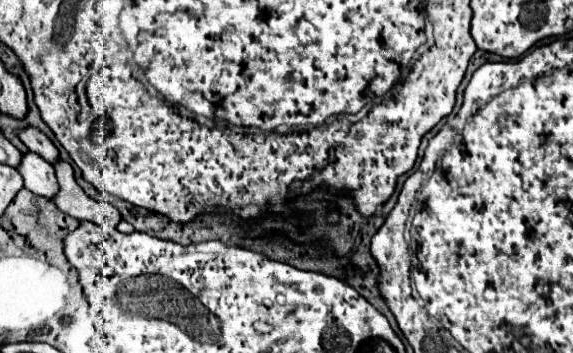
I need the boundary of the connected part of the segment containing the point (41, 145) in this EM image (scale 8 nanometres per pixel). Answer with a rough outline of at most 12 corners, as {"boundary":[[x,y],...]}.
{"boundary":[[25,128],[19,138],[29,152],[57,164],[59,152],[43,132]]}

